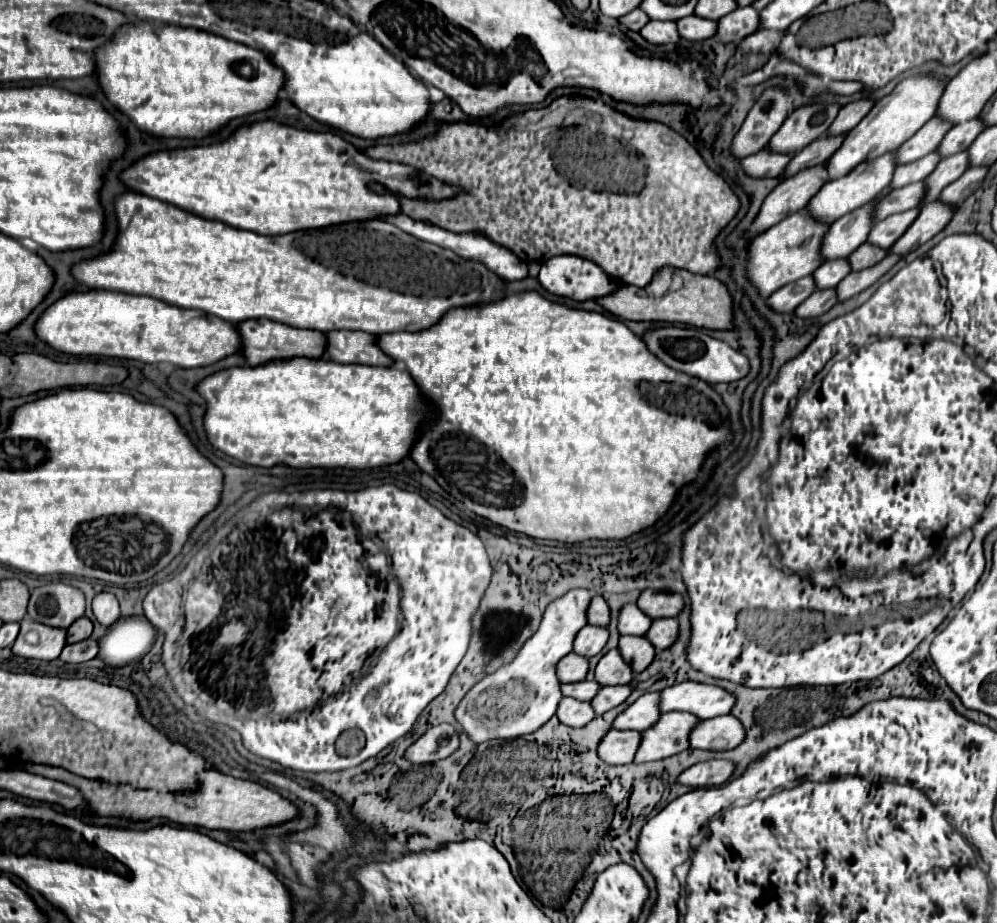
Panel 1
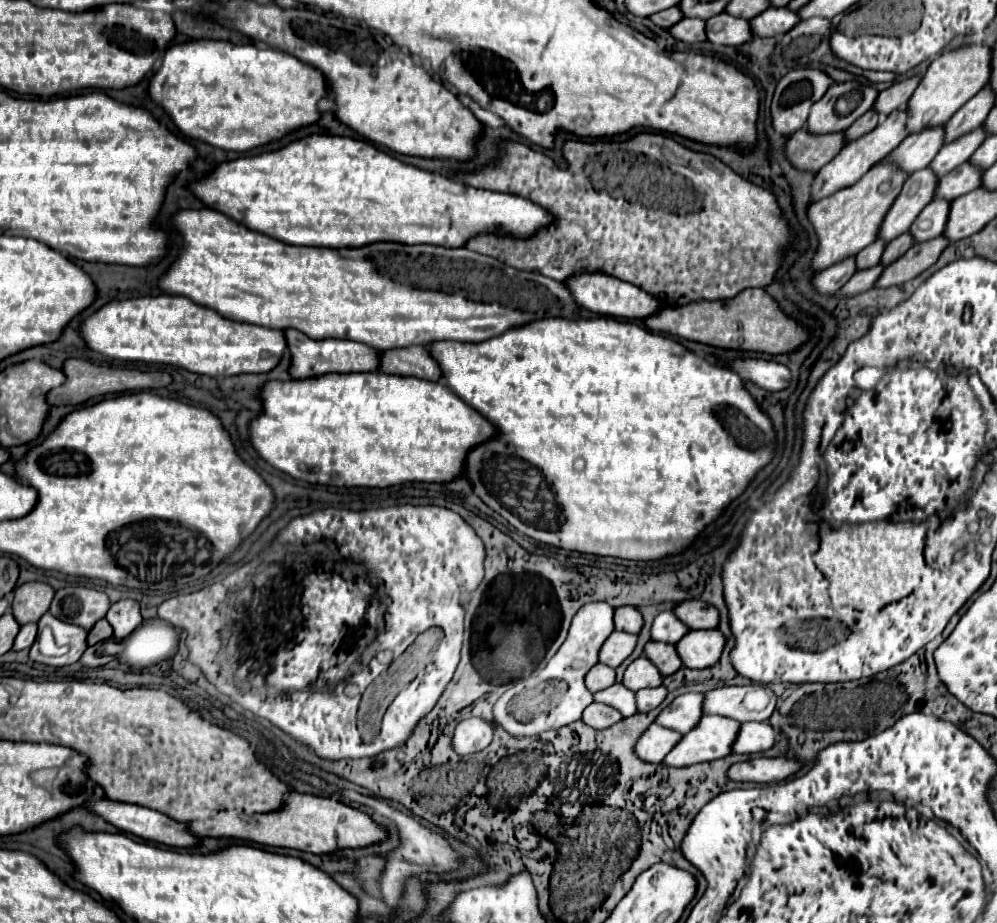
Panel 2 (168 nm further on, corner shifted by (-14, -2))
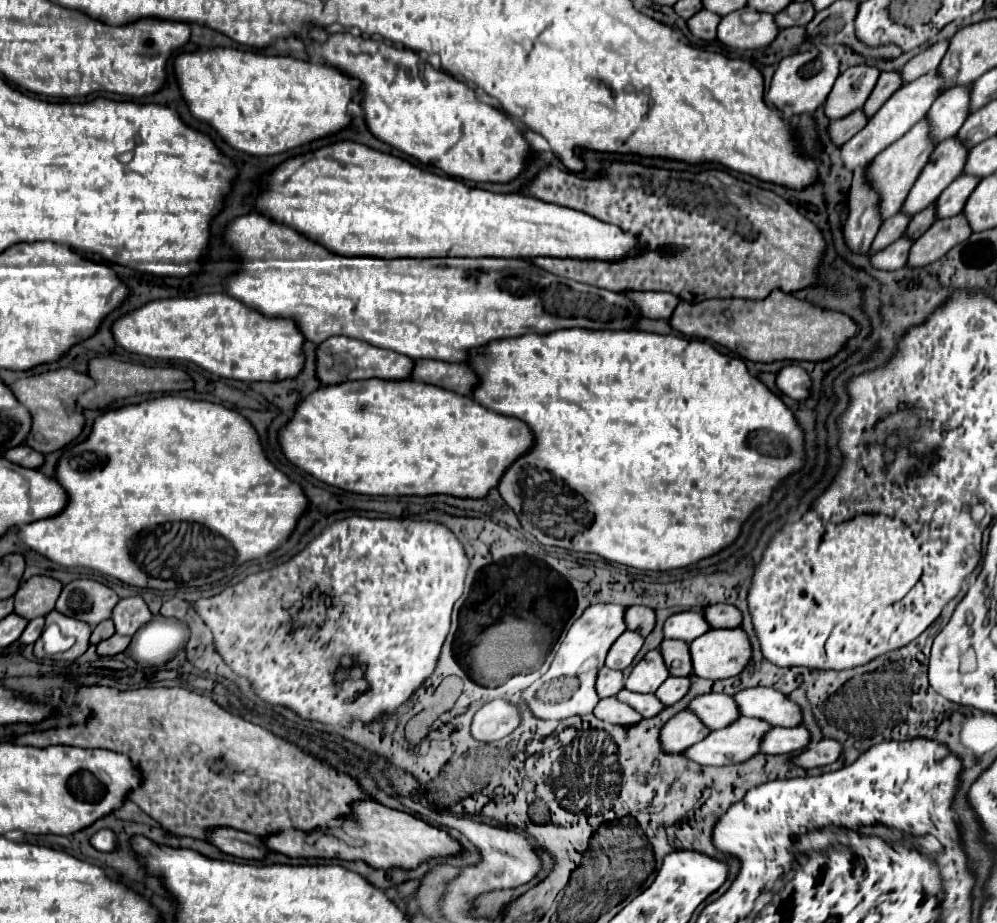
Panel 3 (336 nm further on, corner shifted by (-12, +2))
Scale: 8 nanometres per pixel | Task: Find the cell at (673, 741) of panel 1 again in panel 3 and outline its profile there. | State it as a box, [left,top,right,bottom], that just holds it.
[680,716,770,766]

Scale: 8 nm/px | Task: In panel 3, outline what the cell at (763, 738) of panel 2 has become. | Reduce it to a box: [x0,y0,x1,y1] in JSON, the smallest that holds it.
[760,726,810,754]

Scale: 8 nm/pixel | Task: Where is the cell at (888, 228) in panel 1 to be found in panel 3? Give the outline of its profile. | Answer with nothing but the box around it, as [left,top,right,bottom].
[934,176,978,220]

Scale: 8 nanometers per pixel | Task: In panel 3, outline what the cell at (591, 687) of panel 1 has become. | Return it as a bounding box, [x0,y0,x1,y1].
[616,688,664,718]

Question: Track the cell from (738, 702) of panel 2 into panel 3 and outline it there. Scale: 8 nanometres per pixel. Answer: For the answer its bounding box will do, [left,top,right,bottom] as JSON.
[732,686,802,728]

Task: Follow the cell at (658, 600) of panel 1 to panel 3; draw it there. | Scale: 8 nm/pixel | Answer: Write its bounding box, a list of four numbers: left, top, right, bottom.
[704,604,742,628]

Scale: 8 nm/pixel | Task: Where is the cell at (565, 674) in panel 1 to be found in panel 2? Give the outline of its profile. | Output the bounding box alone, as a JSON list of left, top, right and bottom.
[586,664,616,692]

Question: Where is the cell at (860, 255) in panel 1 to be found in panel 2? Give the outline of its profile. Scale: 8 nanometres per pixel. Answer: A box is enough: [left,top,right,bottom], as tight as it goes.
[880,232,914,264]

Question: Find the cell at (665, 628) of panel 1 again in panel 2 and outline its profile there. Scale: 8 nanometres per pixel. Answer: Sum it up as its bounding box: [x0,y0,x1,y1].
[676,630,726,668]

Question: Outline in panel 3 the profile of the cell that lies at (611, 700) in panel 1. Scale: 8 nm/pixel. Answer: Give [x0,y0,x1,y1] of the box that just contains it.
[654,676,690,706]

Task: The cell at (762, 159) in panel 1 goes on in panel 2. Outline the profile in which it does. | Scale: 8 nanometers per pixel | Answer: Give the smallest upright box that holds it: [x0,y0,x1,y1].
[786,128,846,172]

